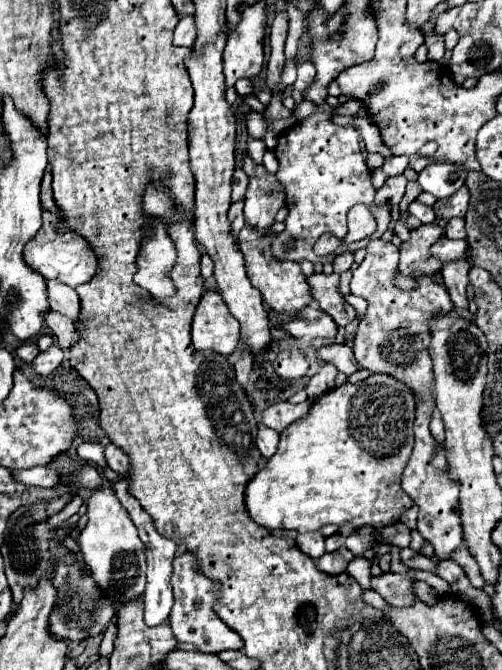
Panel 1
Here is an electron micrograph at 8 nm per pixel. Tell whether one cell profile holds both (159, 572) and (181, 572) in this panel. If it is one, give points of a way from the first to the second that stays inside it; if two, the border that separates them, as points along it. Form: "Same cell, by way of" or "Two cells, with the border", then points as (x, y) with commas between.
Two cells, with the border (169, 620), (170, 612), (172, 611), (174, 605), (171, 575), (172, 562), (175, 556)

